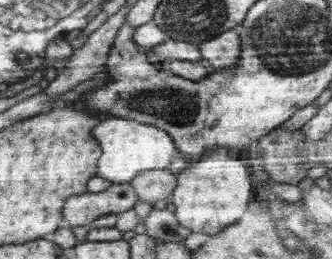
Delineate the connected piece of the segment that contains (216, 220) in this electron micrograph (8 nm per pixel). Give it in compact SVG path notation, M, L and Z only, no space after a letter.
M219 148L196 162L190 162L178 176L178 185L172 195L172 205L178 223L191 232L215 235L224 227L236 223L248 209L252 195L252 181L248 169L238 158L232 159L228 148Z

